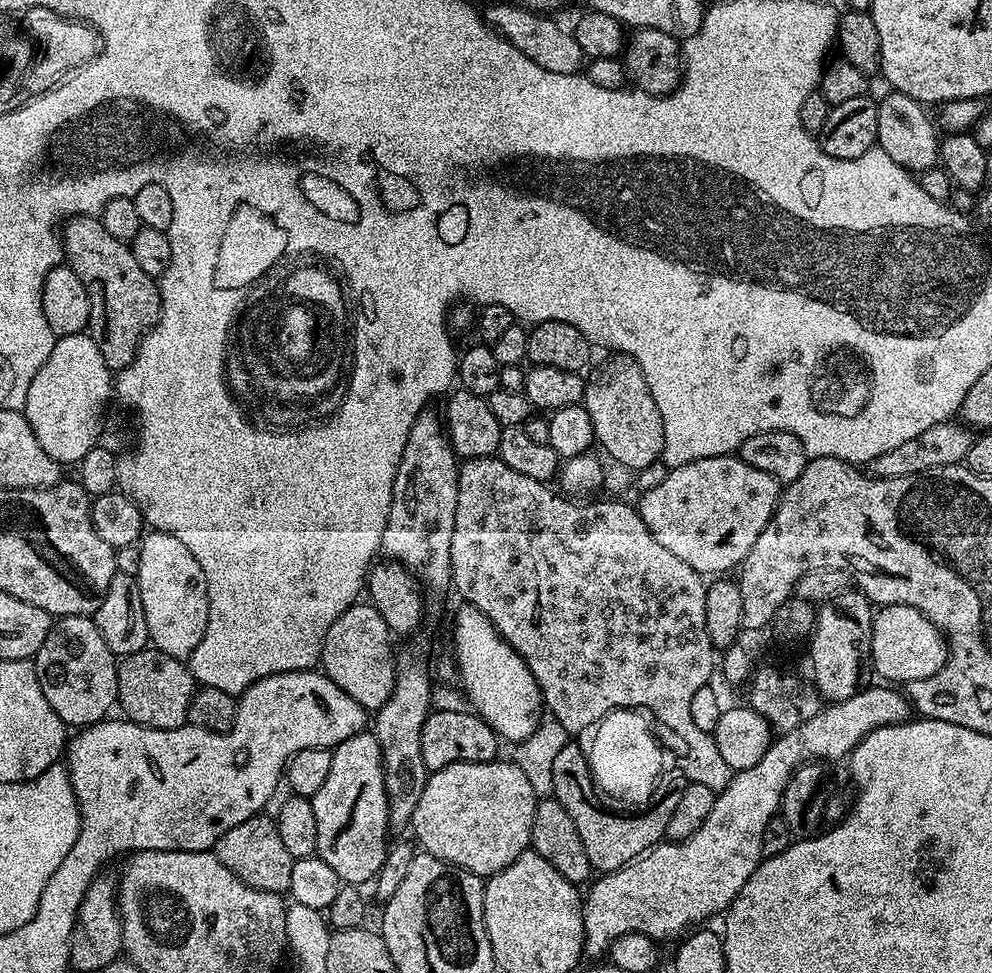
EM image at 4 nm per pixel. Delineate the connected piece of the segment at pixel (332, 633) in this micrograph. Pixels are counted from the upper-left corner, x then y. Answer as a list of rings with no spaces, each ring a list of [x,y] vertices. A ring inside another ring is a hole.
[[[358,602],[331,624],[323,642],[320,664],[324,674],[368,712],[379,711],[393,692],[398,664],[390,639],[392,633],[378,610],[371,603]]]

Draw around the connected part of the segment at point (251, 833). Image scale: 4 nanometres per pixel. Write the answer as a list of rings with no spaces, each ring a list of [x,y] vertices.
[[[261,814],[234,826],[233,830],[228,830],[218,840],[212,851],[220,859],[222,866],[226,866],[226,870],[246,882],[246,886],[267,892],[288,892],[293,859],[283,845],[275,821],[270,816]]]

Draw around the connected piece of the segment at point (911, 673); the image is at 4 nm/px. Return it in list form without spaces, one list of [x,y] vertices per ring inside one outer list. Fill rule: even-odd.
[[[886,604],[883,605],[873,615],[872,618],[872,637],[870,638],[870,668],[874,673],[881,676],[881,681],[887,682],[892,686],[907,686],[915,680],[925,680],[930,678],[935,672],[944,669],[944,664],[948,661],[948,642],[938,625],[930,622],[918,610],[914,610],[905,604]]]

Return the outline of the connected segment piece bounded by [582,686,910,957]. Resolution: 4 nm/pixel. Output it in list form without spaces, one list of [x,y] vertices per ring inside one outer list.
[[[892,686],[880,687],[884,688],[865,687],[850,698],[829,703],[821,707],[820,712],[814,714],[814,718],[802,722],[802,726],[777,735],[766,750],[766,754],[762,754],[760,761],[754,762],[754,766],[746,770],[735,773],[729,779],[727,786],[716,797],[714,810],[710,810],[706,822],[702,822],[702,826],[698,826],[698,830],[694,830],[690,838],[661,842],[626,867],[616,872],[597,875],[591,881],[592,889],[589,890],[588,896],[586,892],[582,900],[585,953],[589,957],[591,955],[603,957],[617,938],[630,932],[646,934],[652,940],[663,942],[671,936],[679,937],[687,933],[693,926],[703,925],[700,923],[710,919],[711,916],[719,917],[729,908],[738,890],[746,886],[746,878],[754,874],[754,870],[761,862],[762,830],[766,830],[766,822],[770,822],[770,818],[779,813],[780,799],[784,797],[786,786],[796,769],[809,762],[833,762],[832,760],[840,760],[843,756],[845,759],[859,746],[862,738],[866,738],[874,730],[891,724],[903,724],[909,719],[910,705],[907,695]]]

